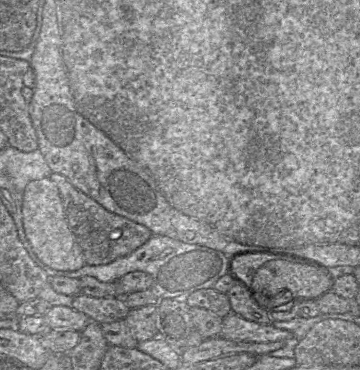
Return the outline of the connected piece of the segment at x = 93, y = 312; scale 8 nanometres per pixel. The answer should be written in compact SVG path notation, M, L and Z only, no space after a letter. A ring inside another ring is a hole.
M83 294L74 297L72 307L100 325L124 320L130 311L122 297L95 298Z

